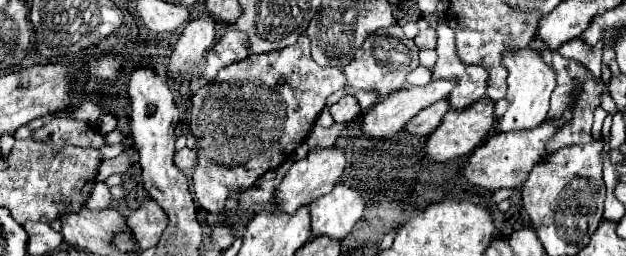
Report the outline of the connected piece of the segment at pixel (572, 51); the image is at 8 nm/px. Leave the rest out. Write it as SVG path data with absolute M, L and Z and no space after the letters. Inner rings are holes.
M573 39L573 41L567 41L561 49L557 49L557 53L561 57L569 57L569 59L575 59L579 63L583 63L595 79L601 79L601 55L603 55L603 43L597 43L595 47L589 47L585 45L583 41L579 39Z

